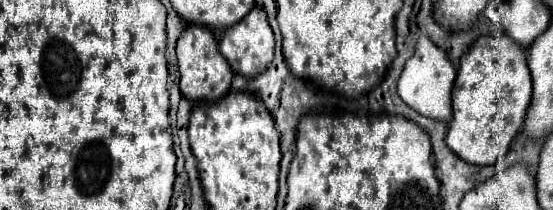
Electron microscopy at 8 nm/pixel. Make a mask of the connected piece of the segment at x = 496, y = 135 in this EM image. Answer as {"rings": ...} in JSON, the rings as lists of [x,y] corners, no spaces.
{"rings":[[[507,35],[498,38],[480,36],[470,46],[470,52],[460,60],[460,68],[456,74],[454,92],[452,92],[452,122],[446,134],[446,144],[456,156],[464,158],[466,162],[496,164],[502,160],[502,156],[510,148],[510,142],[522,128],[526,110],[530,106],[532,82],[526,64],[526,50],[520,44],[512,42]]]}

